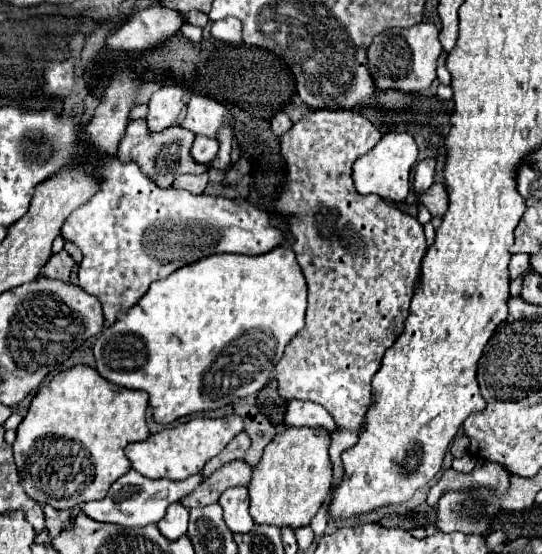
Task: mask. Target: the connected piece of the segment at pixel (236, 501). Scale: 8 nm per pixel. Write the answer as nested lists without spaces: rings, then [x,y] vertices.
[[[236,486],[236,488],[228,488],[218,504],[224,510],[224,522],[228,526],[228,530],[232,534],[246,534],[254,528],[254,520],[248,514],[248,488],[246,486]]]

